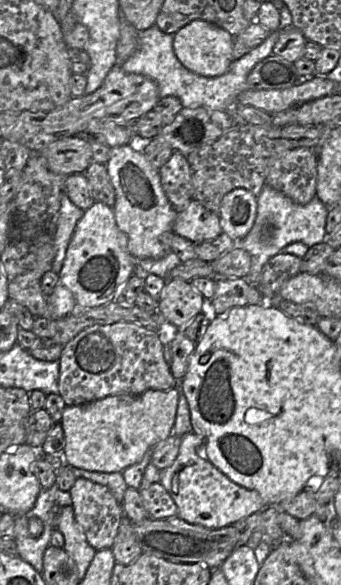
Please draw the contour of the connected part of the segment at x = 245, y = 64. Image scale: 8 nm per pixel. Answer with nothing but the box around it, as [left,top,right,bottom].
[122,25,279,115]

